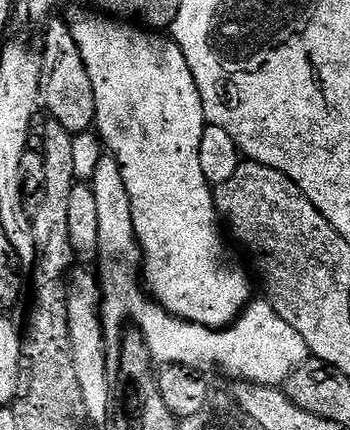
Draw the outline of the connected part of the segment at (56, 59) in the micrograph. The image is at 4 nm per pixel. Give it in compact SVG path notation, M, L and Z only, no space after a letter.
M53 17L47 23L48 31L44 34L44 40L47 43L46 50L42 52L42 102L48 110L51 117L58 123L62 124L62 128L66 128L71 134L78 135L93 129L96 120L96 101L94 100L94 88L90 76L86 72L86 64L82 60L82 52L78 52L78 44L74 44L74 36L70 32L67 21L63 17Z

